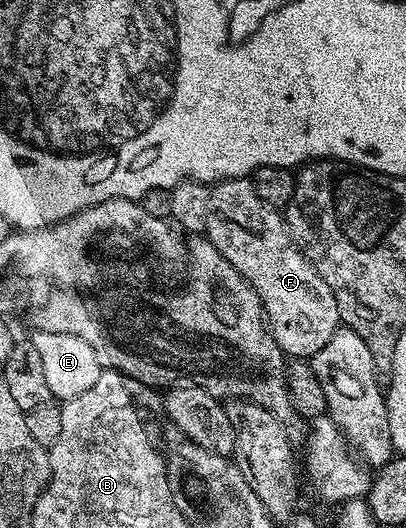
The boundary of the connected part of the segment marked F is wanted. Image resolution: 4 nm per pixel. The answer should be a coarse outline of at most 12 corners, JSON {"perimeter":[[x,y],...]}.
{"perimeter":[[249,178],[210,187],[204,235],[283,353],[340,326],[332,289]]}

